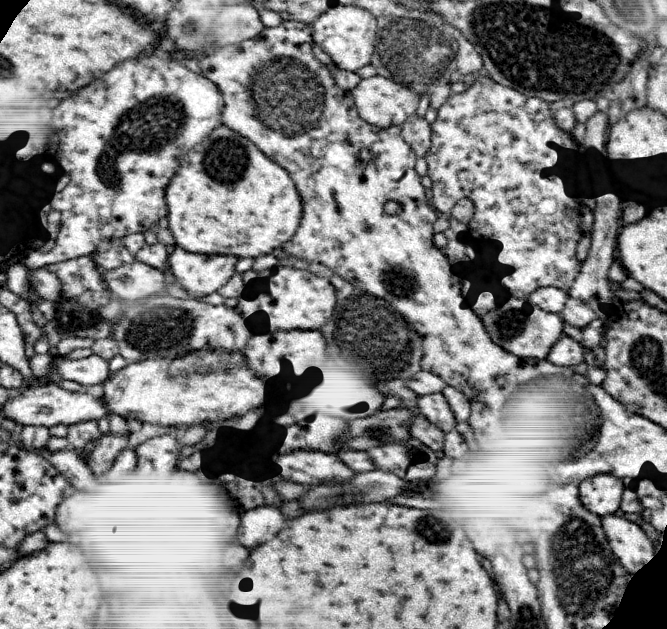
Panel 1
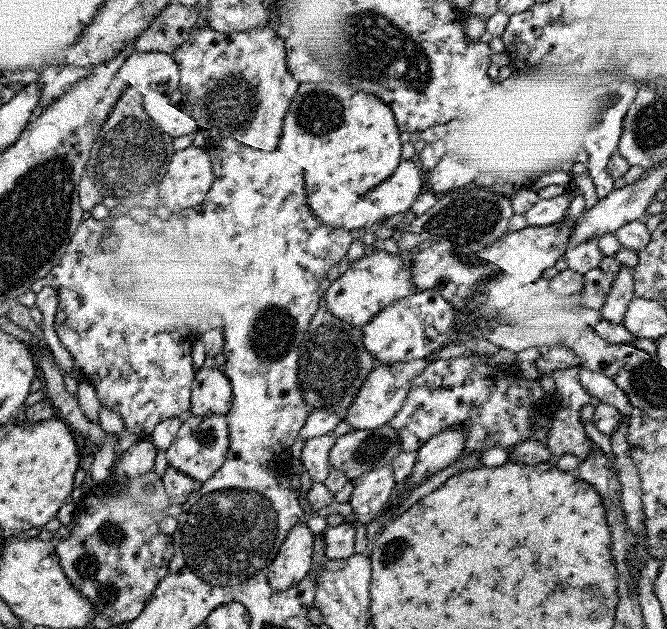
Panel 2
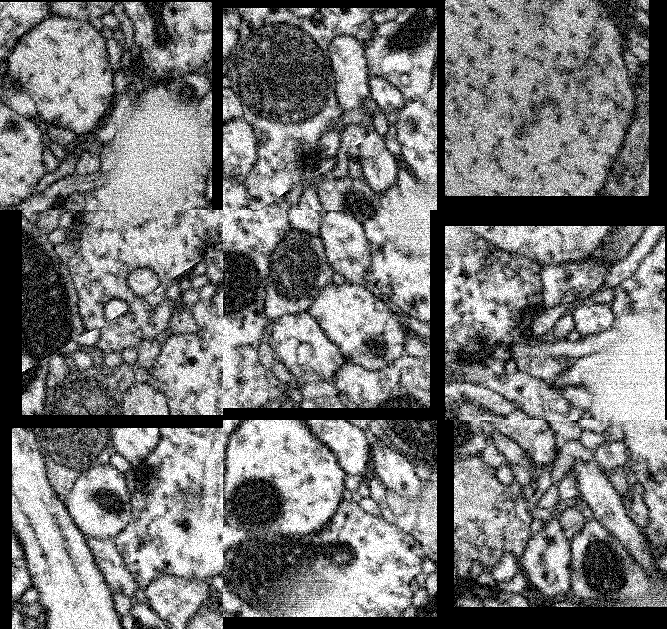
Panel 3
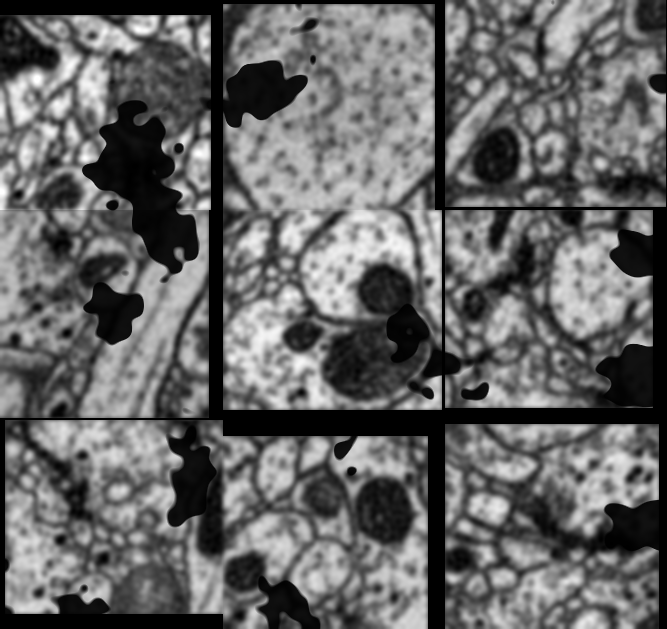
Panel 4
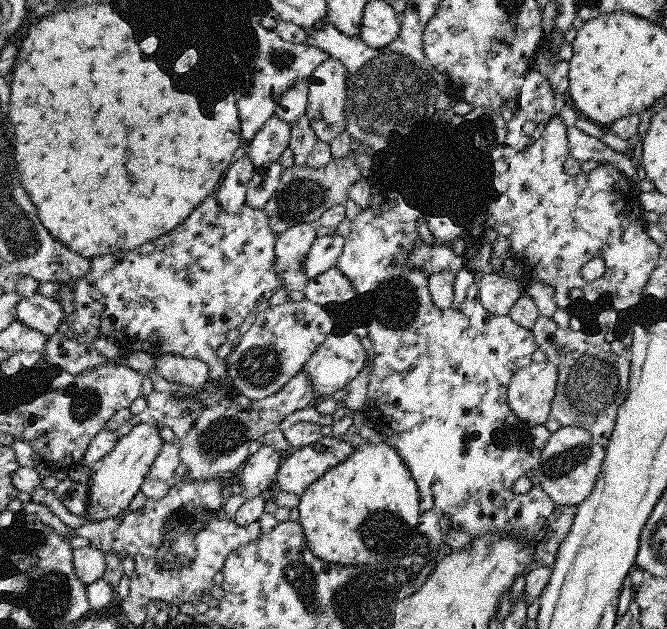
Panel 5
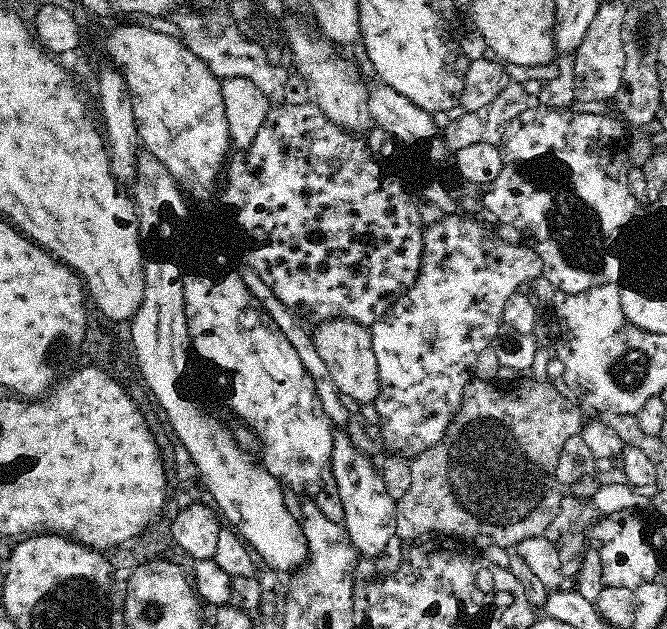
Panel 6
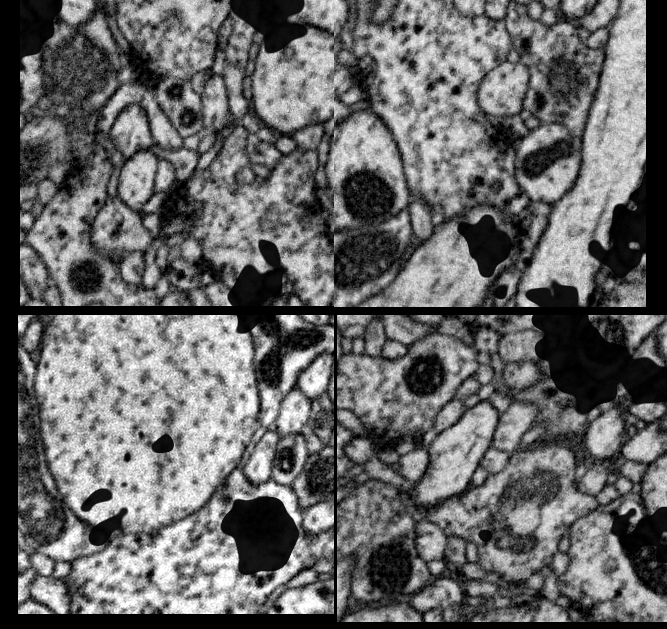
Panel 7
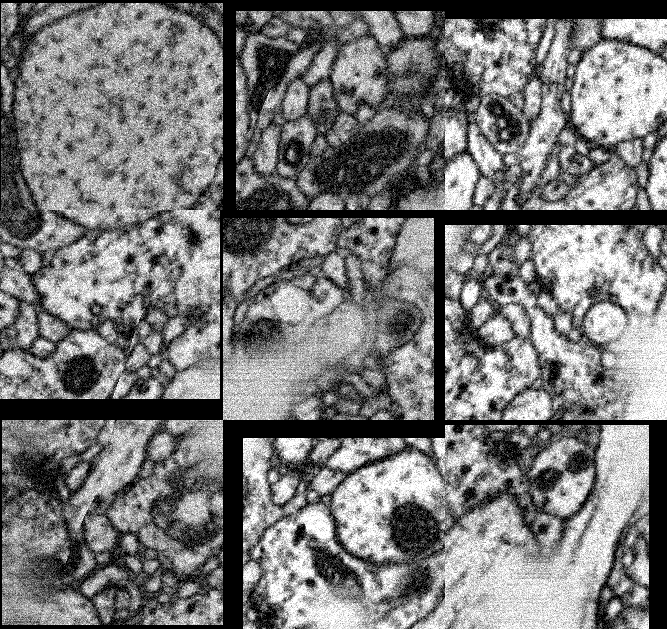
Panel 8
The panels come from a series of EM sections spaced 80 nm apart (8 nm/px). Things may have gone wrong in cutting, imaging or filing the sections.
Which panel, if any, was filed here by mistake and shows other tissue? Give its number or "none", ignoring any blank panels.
6

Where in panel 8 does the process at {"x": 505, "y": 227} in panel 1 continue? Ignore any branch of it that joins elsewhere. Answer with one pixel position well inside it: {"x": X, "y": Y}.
{"x": 587, "y": 239}

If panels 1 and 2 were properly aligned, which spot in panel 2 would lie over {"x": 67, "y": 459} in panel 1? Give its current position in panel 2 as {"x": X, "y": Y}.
{"x": 619, "y": 270}

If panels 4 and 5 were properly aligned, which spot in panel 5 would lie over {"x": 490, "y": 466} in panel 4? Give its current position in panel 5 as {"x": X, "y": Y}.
{"x": 50, "y": 271}

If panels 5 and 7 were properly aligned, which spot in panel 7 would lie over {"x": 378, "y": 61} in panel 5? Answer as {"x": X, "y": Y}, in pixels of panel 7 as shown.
{"x": 68, "y": 33}

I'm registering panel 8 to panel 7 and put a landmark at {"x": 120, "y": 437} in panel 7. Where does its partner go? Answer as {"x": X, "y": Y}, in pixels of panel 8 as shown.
{"x": 97, "y": 154}

